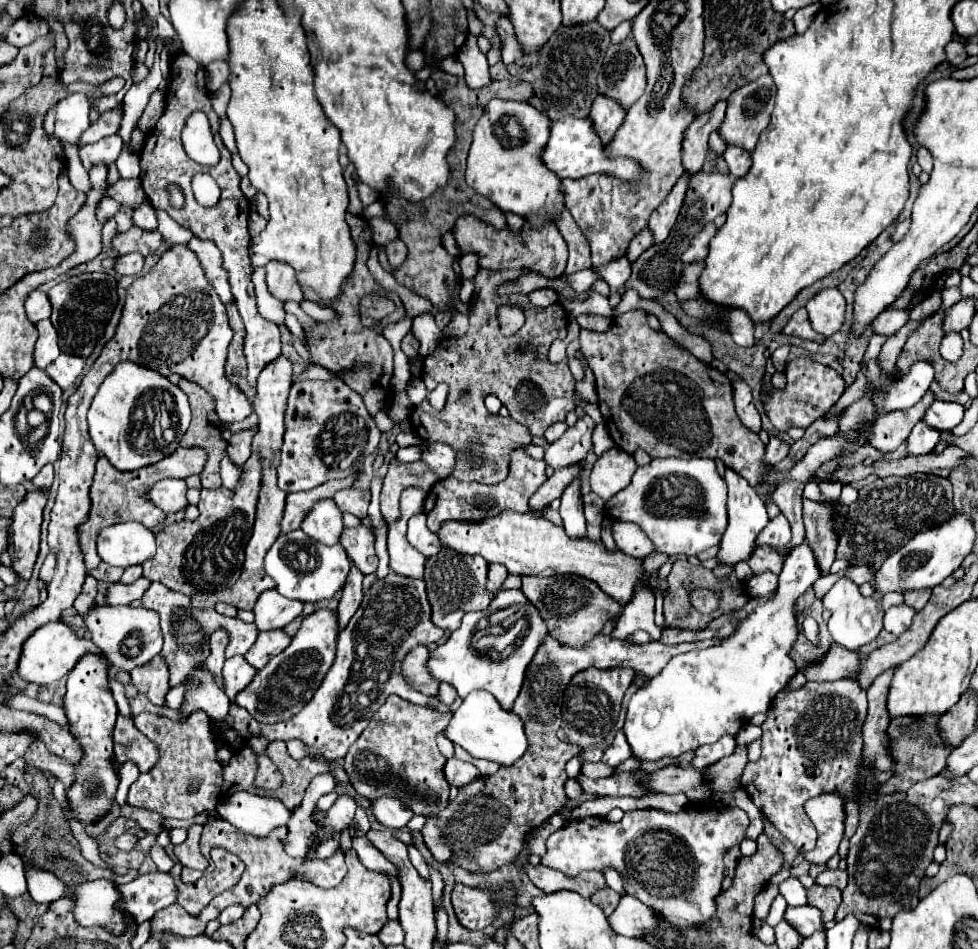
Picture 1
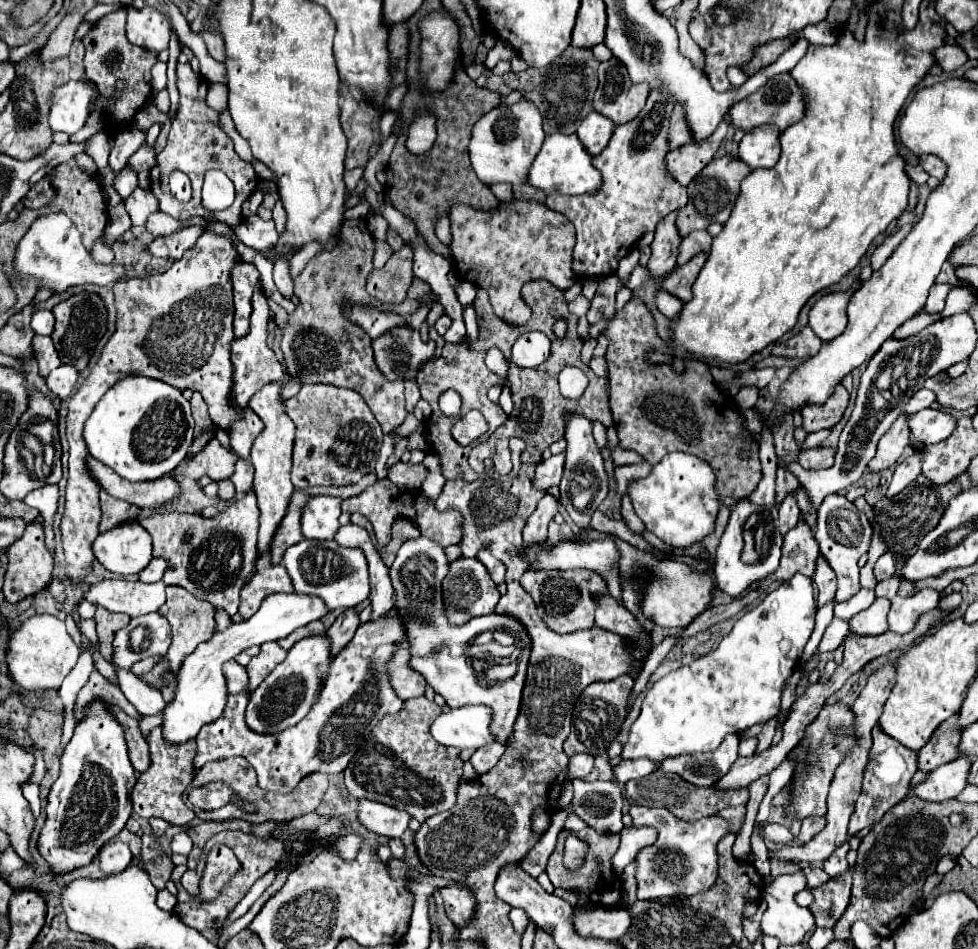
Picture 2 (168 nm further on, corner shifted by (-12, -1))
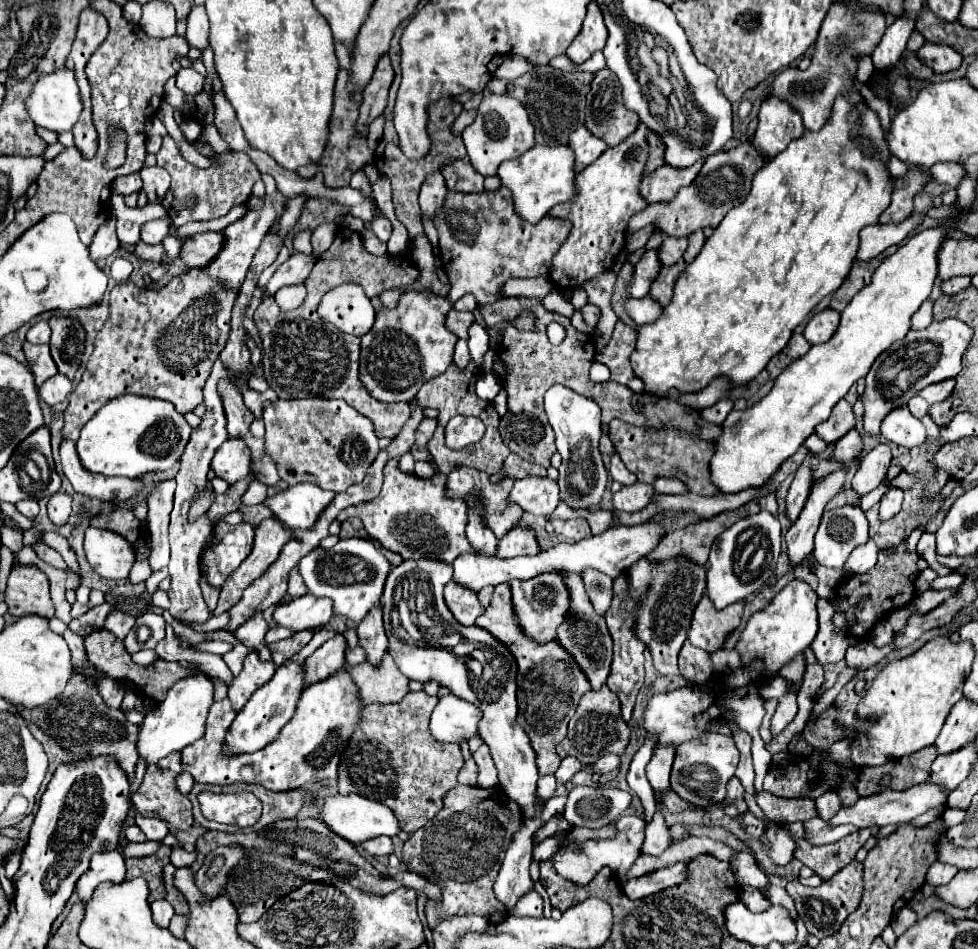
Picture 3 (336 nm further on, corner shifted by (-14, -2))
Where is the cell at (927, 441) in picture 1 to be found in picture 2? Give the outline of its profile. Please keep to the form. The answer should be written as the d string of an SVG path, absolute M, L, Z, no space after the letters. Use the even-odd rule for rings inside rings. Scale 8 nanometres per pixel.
M914 451L914 455L910 455L908 459L904 459L898 467L896 467L896 471L894 471L894 475L892 475L892 481L890 481L890 485L888 485L888 491L886 491L886 497L888 499L892 499L894 495L898 495L900 491L904 491L918 475L920 475L920 451Z

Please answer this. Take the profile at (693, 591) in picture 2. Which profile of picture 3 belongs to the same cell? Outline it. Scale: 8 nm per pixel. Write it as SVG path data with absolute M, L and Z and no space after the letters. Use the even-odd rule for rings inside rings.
M704 594L700 604L694 608L688 640L706 652L716 652L722 646L726 634L740 624L742 608L744 602L734 602L724 610L716 610L712 600Z

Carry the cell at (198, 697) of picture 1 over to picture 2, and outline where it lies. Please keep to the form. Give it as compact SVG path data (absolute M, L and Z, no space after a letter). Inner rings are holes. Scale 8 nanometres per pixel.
M274 593L268 595L260 609L246 621L234 623L224 631L216 631L206 643L200 643L194 653L190 653L176 675L174 699L166 703L162 711L162 735L170 745L182 745L190 739L196 739L198 731L218 719L226 705L226 679L222 673L222 665L234 659L240 651L262 645L266 641L278 641L288 637L298 627L304 627L312 621L322 619L328 613L328 607L316 595L298 595L298 593Z

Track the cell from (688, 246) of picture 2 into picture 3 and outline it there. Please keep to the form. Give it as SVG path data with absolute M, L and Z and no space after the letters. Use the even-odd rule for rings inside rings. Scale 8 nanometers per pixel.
M664 236L664 242L660 246L660 262L664 266L672 266L676 264L682 254L686 252L688 248L688 238L670 238L670 236Z

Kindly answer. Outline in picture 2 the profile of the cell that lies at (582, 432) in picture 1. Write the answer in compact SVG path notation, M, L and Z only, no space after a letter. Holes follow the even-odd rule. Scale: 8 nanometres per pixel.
M564 453L538 463L536 471L534 471L534 479L532 479L534 489L546 493L550 487L558 485L560 477L562 477L562 469L564 469Z

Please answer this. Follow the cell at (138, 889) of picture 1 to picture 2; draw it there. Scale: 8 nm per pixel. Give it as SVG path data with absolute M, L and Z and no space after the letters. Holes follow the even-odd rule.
M162 889L162 891L158 891L156 903L158 903L158 907L160 907L162 911L174 911L174 907L176 907L176 897L174 897L168 889Z

